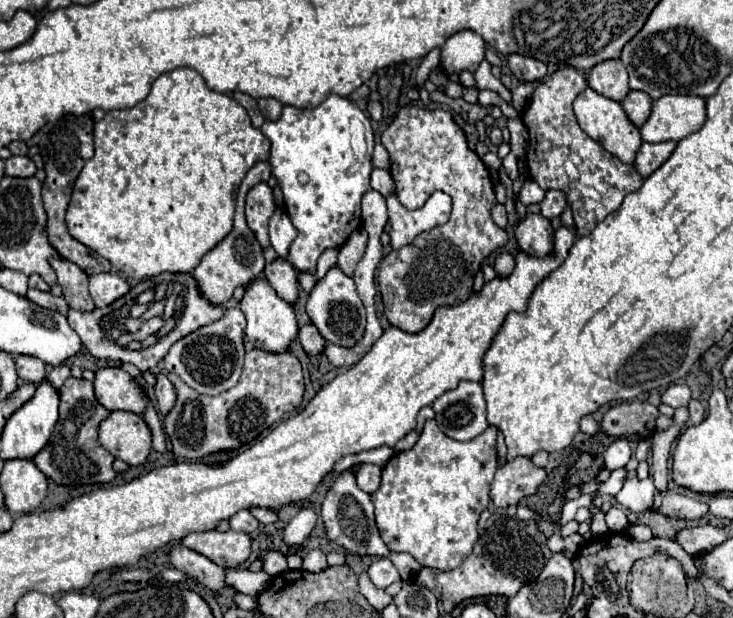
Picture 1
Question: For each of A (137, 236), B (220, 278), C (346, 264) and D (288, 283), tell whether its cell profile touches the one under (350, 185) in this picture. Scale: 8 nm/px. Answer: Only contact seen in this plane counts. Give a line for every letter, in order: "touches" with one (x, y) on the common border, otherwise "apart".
A: touches (268, 141)
B: touches (270, 168)
C: touches (348, 237)
D: touches (292, 265)

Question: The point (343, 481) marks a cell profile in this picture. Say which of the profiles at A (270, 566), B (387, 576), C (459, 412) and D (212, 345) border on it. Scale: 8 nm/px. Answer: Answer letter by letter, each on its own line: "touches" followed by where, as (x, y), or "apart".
A: apart
B: touches (393, 564)
C: apart
D: apart

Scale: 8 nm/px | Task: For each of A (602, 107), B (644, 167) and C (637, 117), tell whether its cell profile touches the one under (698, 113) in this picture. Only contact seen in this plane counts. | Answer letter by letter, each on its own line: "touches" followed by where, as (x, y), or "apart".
A: touches (640, 135)
B: touches (660, 142)
C: touches (648, 116)

